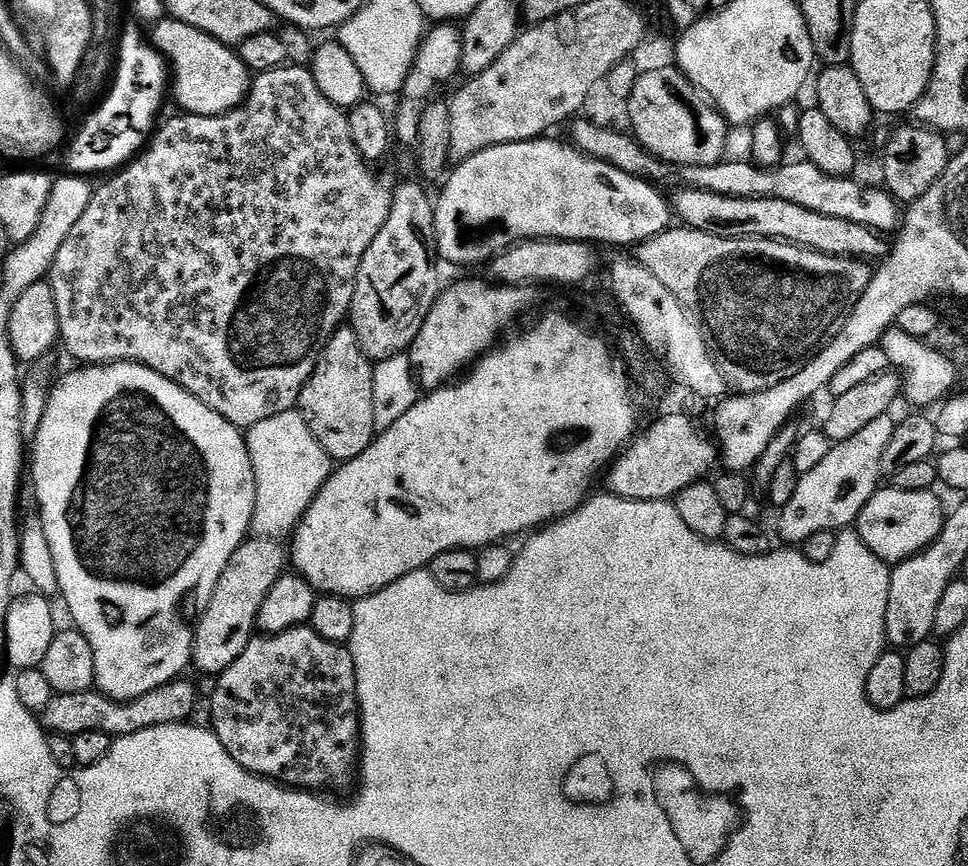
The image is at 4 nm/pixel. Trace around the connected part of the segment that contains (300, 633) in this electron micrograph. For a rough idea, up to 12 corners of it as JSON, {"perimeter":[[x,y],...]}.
{"perimeter":[[260,634],[220,673],[211,731],[253,776],[353,787],[345,645]]}

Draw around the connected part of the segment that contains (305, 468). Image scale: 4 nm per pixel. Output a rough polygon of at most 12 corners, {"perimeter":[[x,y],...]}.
{"perimeter":[[296,410],[247,429],[251,531],[283,537],[334,462]]}

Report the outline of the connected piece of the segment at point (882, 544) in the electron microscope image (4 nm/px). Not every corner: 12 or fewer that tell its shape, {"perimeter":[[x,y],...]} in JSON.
{"perimeter":[[884,486],[854,528],[879,560],[935,542],[934,493]]}

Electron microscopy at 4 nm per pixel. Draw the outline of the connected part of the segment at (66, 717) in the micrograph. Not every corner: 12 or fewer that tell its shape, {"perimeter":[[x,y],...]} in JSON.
{"perimeter":[[185,678],[137,700],[99,690],[53,695],[49,733],[110,737],[183,724],[196,708]]}

